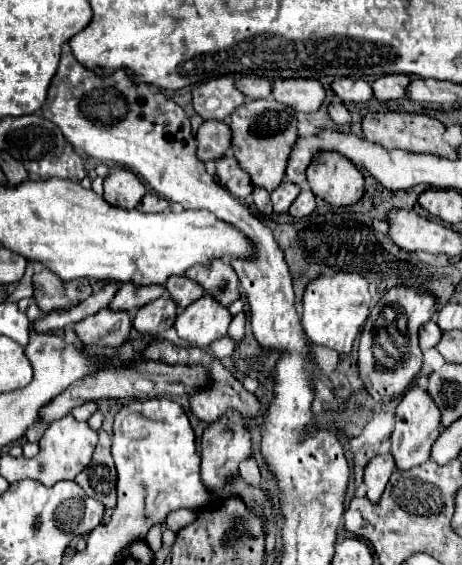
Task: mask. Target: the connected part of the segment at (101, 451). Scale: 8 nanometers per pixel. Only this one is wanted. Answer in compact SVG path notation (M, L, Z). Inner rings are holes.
M98 430L98 444L94 448L90 464L74 478L84 492L100 500L106 508L116 506L116 468L110 456L110 436L104 430Z

